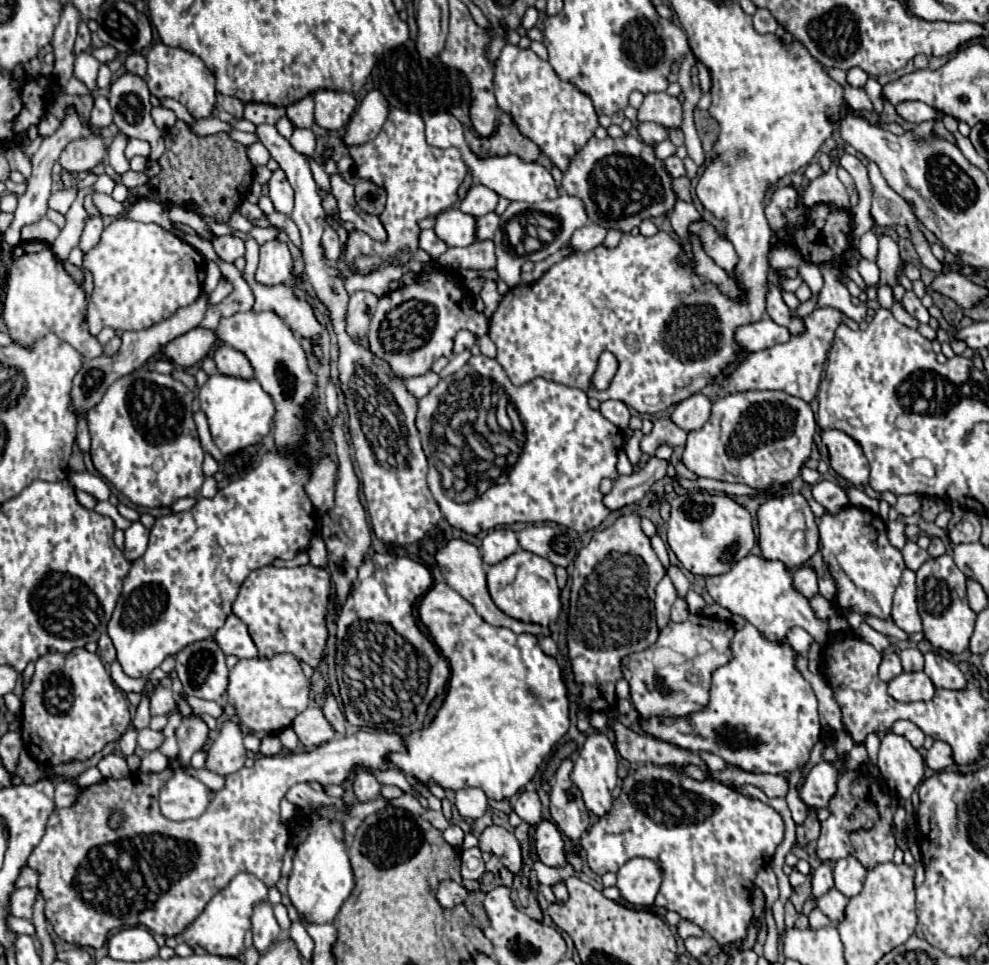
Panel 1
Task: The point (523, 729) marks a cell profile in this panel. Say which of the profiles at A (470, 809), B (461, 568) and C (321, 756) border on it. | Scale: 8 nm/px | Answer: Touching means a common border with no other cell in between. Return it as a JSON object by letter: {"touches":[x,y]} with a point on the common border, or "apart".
{"A":{"touches":[473,787]},"B":{"touches":[482,617]},"C":{"touches":[394,751]}}

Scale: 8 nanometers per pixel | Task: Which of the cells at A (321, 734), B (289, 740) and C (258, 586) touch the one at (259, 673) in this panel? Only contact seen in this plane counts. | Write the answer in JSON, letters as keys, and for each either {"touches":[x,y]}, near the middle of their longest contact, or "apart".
{"A":{"touches":[298,713]},"B":{"touches":[282,729]},"C":{"touches":[279,654]}}

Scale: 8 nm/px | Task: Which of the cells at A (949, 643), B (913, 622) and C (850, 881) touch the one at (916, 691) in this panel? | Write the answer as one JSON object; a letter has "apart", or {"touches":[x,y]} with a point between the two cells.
{"A":"apart","B":"apart","C":"apart"}

